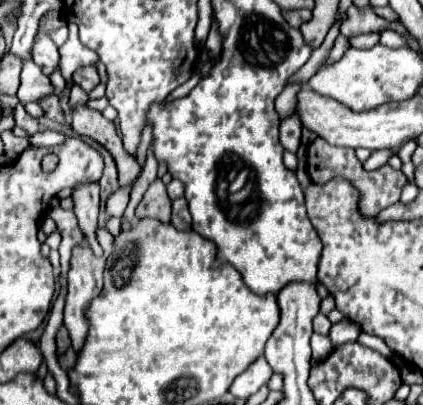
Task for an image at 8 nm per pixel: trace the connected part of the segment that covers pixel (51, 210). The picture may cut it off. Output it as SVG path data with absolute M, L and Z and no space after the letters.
M51 200L49 208L47 208L47 216L55 220L57 228L61 230L61 246L59 246L59 254L61 254L61 276L67 278L69 272L69 260L71 260L71 250L75 248L75 244L83 242L83 234L79 230L77 218L73 214L73 210L63 210L59 206L59 200Z

